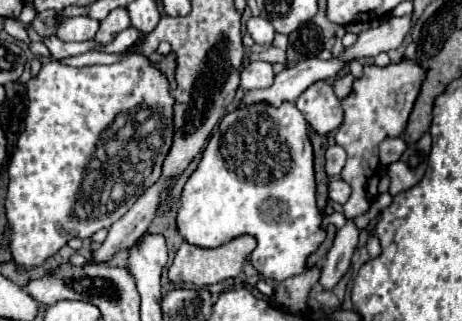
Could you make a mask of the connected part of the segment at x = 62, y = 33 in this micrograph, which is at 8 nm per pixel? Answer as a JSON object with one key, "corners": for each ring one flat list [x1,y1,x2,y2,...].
{"corners":[[72,17,60,25,56,35,60,41,88,41,94,39,98,25,100,23,90,17]]}

